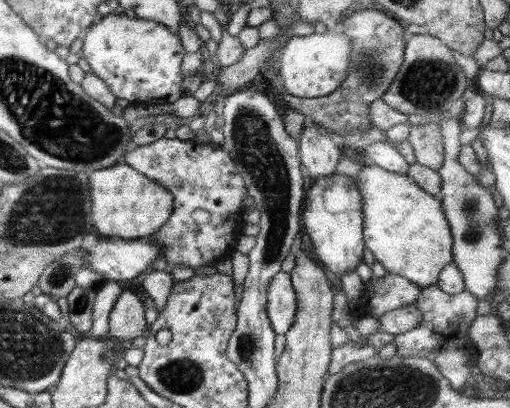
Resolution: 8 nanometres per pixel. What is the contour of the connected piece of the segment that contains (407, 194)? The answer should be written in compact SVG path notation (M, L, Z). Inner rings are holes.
M365 164L361 168L361 174L353 182L362 195L364 243L376 260L381 262L387 273L404 276L417 286L436 284L442 268L453 261L452 232L442 209L442 202L421 189L409 176L389 172L377 165Z

